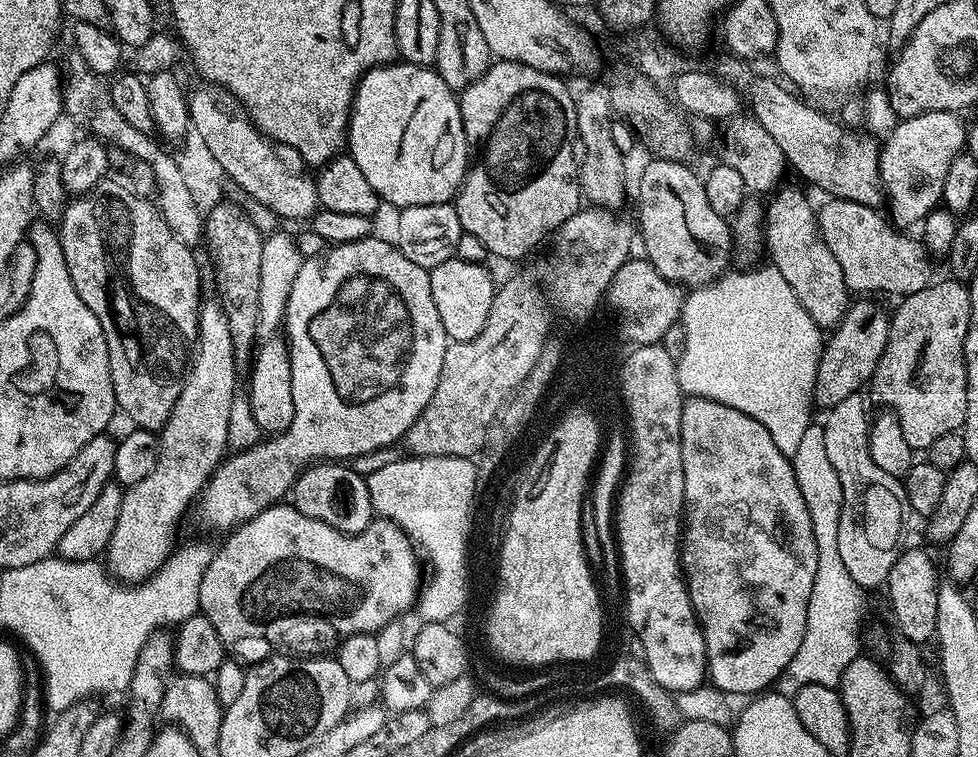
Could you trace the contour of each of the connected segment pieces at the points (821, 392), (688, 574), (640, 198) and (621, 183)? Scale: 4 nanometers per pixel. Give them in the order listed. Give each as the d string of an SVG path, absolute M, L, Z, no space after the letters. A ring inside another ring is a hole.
M860 298L857 302L849 303L848 312L844 315L843 320L831 329L830 335L824 340L824 350L820 354L818 362L818 374L816 375L816 394L814 397L817 405L821 404L821 409L827 410L838 406L838 402L846 402L857 395L856 392L860 387L867 385L871 381L874 370L878 366L878 358L882 358L882 350L886 350L888 341L888 322L889 313L884 313L884 308L880 304L875 304L875 299Z
M701 396L685 399L680 441L684 475L680 567L696 619L704 630L707 679L719 692L748 698L779 681L806 634L806 606L810 590L814 590L814 570L818 570L810 510L798 490L791 459L774 446L770 430L750 414Z
M655 158L649 159L649 164L645 166L640 172L640 181L636 184L636 216L638 221L638 240L644 243L643 255L652 264L654 270L658 272L664 279L668 279L670 283L679 286L684 290L691 290L694 288L701 288L707 284L712 284L715 280L719 280L721 276L729 271L728 259L731 258L732 252L734 253L734 239L732 229L729 221L723 216L714 214L714 210L710 207L710 202L706 199L706 190L704 189L704 181L687 163L678 160L658 160Z
M607 87L584 88L575 93L576 97L576 132L586 147L586 155L583 162L578 166L580 186L585 199L595 207L609 210L619 209L624 200L624 188L626 186L626 170L624 155L614 145L612 124L614 113L612 103L608 97Z

